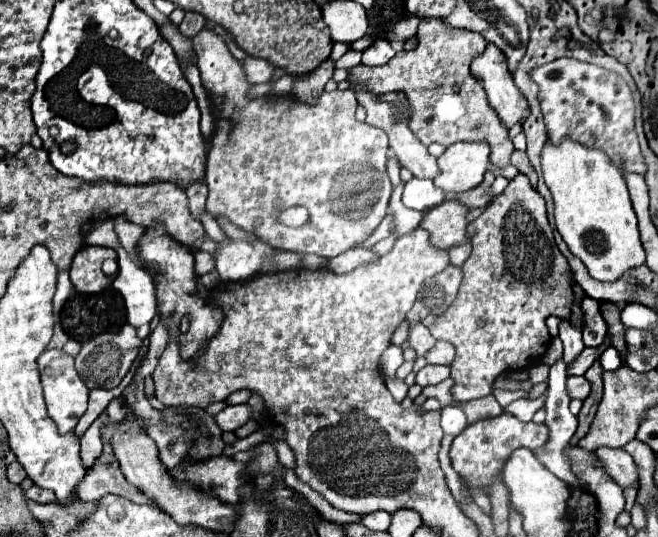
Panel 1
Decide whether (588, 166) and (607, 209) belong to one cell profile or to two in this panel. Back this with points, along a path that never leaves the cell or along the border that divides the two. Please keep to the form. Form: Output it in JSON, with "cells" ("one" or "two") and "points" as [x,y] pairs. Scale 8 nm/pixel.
{"cells":"one","points":[[598,187]]}

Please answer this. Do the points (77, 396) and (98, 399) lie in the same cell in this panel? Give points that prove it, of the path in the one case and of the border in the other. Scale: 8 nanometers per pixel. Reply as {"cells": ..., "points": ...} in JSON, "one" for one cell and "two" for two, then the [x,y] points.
{"cells":"two","points":[[74,432],[75,427],[79,424],[79,419],[85,414],[85,411],[87,410],[88,396],[90,390]]}

